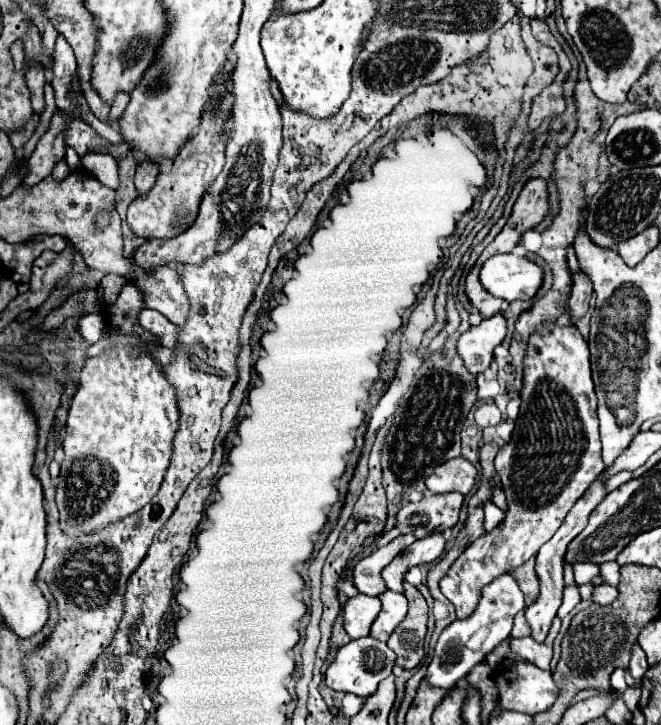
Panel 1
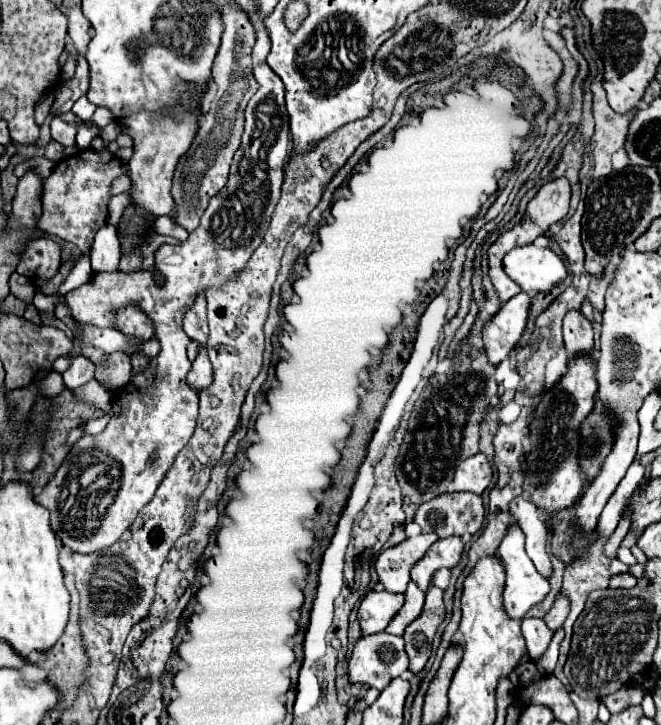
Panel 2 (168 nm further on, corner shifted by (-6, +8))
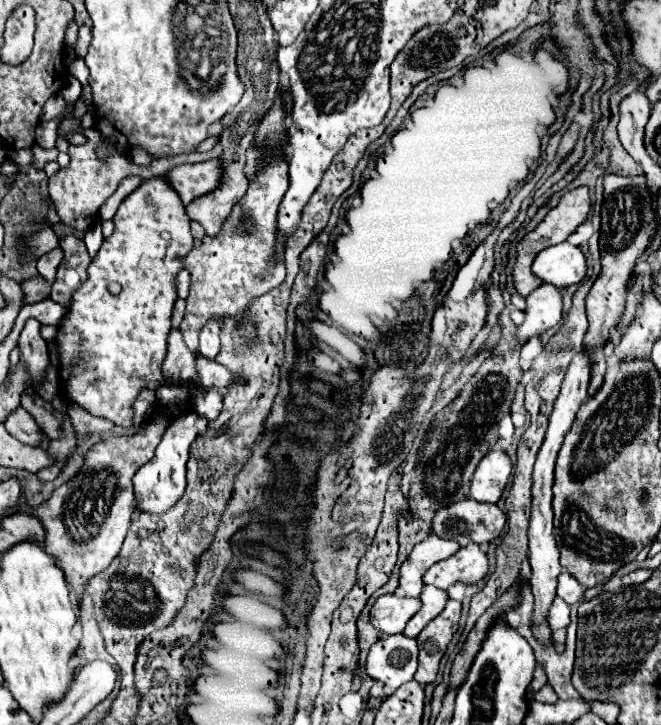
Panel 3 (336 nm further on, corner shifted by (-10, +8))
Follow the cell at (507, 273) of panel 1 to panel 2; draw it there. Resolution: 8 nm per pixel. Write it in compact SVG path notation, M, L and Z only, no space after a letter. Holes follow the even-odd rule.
M534 244L510 250L502 264L506 276L528 294L548 292L568 274L558 254L554 254L550 248L536 248Z

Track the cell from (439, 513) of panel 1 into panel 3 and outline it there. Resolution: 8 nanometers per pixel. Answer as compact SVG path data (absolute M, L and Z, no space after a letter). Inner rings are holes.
M462 500L436 512L432 532L440 538L456 540L460 546L470 542L490 544L502 536L504 524L506 514L496 504Z

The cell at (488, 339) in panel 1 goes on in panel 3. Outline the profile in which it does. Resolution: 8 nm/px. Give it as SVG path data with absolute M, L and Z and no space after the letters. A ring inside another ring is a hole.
M542 284L528 298L526 318L516 330L516 338L520 342L530 340L536 334L542 334L548 328L554 328L562 320L562 292L552 284Z

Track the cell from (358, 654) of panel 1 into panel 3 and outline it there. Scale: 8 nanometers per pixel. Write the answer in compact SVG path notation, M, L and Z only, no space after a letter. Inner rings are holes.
M404 634L382 636L376 644L372 644L366 660L368 676L392 688L410 682L416 668L418 644L414 638L408 638Z

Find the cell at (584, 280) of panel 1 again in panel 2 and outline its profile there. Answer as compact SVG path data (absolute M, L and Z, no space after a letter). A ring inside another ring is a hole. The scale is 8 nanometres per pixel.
M572 310L564 318L564 344L568 350L568 358L576 354L594 352L592 326L590 320L580 310Z

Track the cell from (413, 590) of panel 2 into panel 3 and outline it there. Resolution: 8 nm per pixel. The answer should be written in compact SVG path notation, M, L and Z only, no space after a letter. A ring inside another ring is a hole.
M424 586L420 600L422 600L420 612L416 616L412 616L412 620L408 622L408 626L404 630L404 634L410 638L416 638L422 632L422 628L444 610L444 604L448 602L448 592L444 592L436 586Z

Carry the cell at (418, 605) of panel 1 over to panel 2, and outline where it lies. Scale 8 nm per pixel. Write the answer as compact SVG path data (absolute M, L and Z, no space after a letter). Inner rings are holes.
M430 586L426 590L424 600L424 612L406 628L404 642L406 652L410 658L410 670L420 672L432 652L432 638L436 634L436 628L444 620L444 602L442 602L442 590L436 586Z

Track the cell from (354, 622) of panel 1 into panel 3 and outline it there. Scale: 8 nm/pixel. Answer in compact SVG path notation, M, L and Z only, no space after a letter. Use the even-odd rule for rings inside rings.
M386 594L374 602L370 610L370 622L384 634L400 634L418 608L420 598L400 598L396 594Z

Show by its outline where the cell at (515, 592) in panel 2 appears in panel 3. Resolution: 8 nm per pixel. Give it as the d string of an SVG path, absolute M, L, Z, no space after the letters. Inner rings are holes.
M556 596L552 608L550 608L550 628L552 628L552 614L554 614L554 630L560 630L560 628L568 628L570 624L570 606Z

